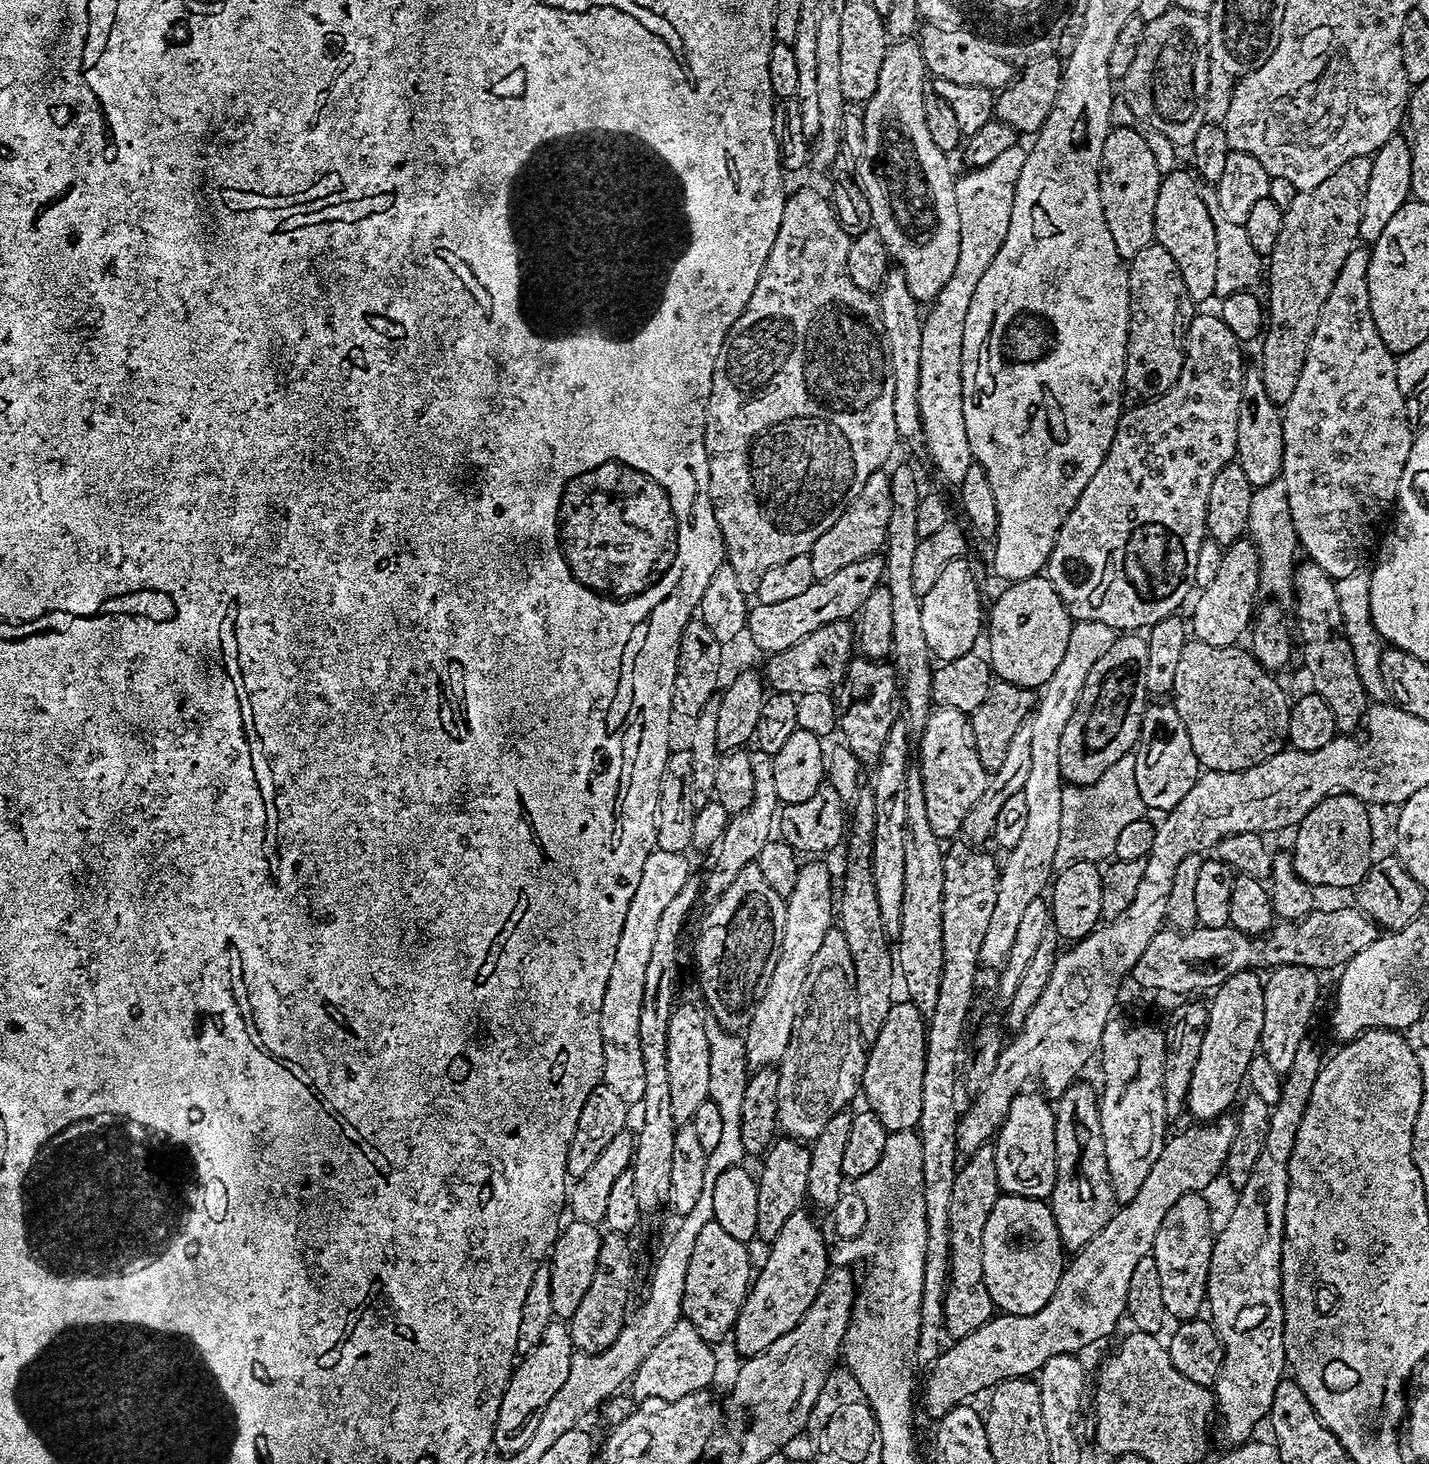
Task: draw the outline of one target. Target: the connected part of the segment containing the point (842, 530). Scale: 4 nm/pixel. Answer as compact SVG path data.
M881 470L870 474L866 478L866 486L858 493L858 498L846 506L842 518L814 542L808 551L810 566L814 569L814 580L830 578L837 570L850 566L850 562L858 562L858 558L877 555L883 549L886 530L890 526L890 476L887 471Z

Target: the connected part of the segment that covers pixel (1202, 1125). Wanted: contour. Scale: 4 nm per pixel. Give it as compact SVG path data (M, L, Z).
M1217 1118L1200 1122L1177 1136L1164 1141L1158 1162L1142 1182L1138 1194L1128 1204L1121 1204L1112 1217L1065 1263L1062 1278L1050 1294L1050 1302L1034 1314L1010 1316L993 1315L982 1326L965 1331L957 1344L949 1343L940 1357L930 1365L932 1372L924 1384L924 1412L938 1422L957 1404L971 1401L979 1392L987 1393L1003 1380L1032 1378L1040 1367L1058 1354L1080 1354L1083 1348L1104 1340L1126 1316L1126 1290L1138 1262L1152 1254L1158 1226L1166 1218L1166 1210L1191 1192L1200 1194L1215 1178L1224 1172L1230 1142L1234 1142L1235 1119Z

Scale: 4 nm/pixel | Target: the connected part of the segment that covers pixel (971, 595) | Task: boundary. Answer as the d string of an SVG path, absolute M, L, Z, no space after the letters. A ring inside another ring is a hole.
M961 558L946 562L942 574L934 578L934 586L930 586L930 590L920 598L926 646L940 662L962 658L962 654L973 651L986 624L986 602L984 604L980 598L980 584L966 561Z

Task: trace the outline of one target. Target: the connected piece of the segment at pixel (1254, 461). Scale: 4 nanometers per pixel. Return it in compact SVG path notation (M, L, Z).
M1248 374L1244 378L1244 389L1238 406L1238 442L1236 459L1238 466L1246 473L1246 479L1253 488L1266 486L1266 482L1281 479L1284 471L1284 439L1282 438L1282 412L1264 389L1262 378L1258 374Z

